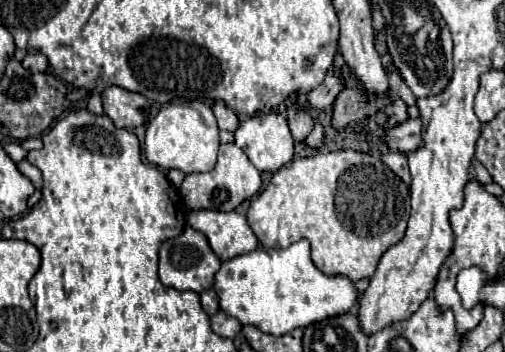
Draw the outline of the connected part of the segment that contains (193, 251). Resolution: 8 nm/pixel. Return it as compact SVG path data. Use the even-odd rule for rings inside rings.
M186 227L178 237L168 239L160 247L160 281L166 287L174 287L178 291L196 291L202 293L212 287L212 275L220 269L220 259L210 249L206 237L190 227Z

